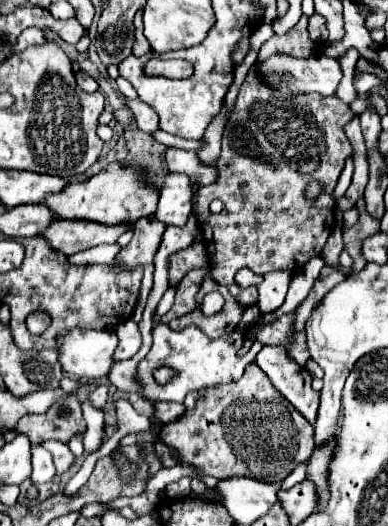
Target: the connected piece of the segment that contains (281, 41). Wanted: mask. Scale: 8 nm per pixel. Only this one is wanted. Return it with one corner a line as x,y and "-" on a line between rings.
301,16
301,20
287,32
287,36
271,36
265,44
263,44
263,56
259,56
257,60
265,60
269,54
275,52
287,52
293,54
297,58
309,58
311,54
315,54
317,44
309,38
307,32
307,16

